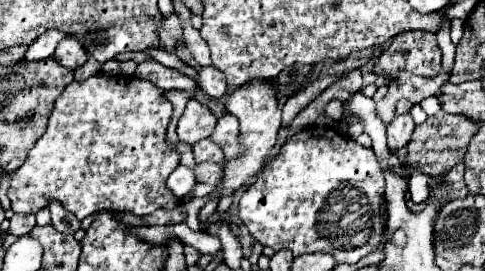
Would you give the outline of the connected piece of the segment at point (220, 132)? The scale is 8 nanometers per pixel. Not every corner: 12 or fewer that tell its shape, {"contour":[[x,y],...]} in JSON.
{"contour":[[231,114],[219,118],[211,140],[227,160],[243,154],[239,122]]}

